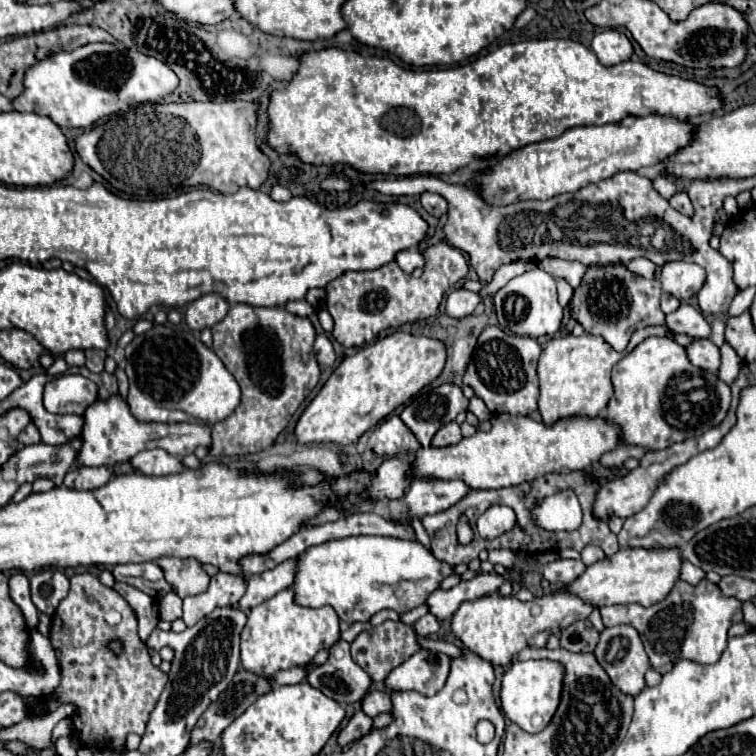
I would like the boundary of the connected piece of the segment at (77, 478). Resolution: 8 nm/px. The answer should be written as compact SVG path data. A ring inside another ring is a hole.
M75 465L65 477L65 485L71 489L97 489L103 487L113 477L111 467L83 467Z

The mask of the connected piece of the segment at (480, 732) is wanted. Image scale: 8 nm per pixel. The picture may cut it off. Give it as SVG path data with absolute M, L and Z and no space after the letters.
M479 721L477 723L477 739L481 743L489 743L493 739L493 735L495 735L495 727L491 721Z

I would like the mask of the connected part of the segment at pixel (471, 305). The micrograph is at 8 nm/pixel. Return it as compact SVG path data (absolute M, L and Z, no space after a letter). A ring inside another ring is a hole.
M453 289L447 295L447 315L453 319L463 319L465 315L471 315L473 309L479 305L481 297L473 291L465 289Z

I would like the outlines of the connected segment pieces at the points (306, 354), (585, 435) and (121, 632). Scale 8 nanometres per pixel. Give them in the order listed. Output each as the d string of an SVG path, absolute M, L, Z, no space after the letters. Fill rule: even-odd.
M237 303L229 307L223 321L211 327L211 333L213 351L233 373L243 393L235 413L213 425L211 455L237 457L259 453L277 439L289 415L295 413L303 401L303 393L319 381L319 365L313 353L315 327L309 317L293 315L285 311L285 307L267 309Z
M497 415L491 419L491 429L487 433L477 431L473 437L461 439L457 445L449 447L421 447L415 453L413 461L413 477L433 475L439 479L461 479L471 489L501 489L525 483L529 479L537 479L547 473L569 473L569 471L585 471L599 463L601 455L613 451L621 441L621 429L601 417L573 415L555 421L553 425L545 425L543 421L533 421L531 417L513 417L513 415Z
M77 573L71 577L71 589L69 595L59 603L53 621L51 621L51 643L55 647L59 665L61 665L61 685L59 685L59 701L61 703L75 703L79 709L73 717L73 733L83 745L99 745L99 747L113 747L123 749L125 737L129 733L143 735L145 725L149 719L149 713L153 711L165 683L167 675L155 667L149 659L149 653L145 649L145 643L137 637L137 617L133 615L133 609L129 603L111 587L105 587L95 575L91 573ZM121 637L125 643L125 649L121 655L113 655L105 649L105 643ZM81 713L89 715L89 723L85 727L77 727Z

